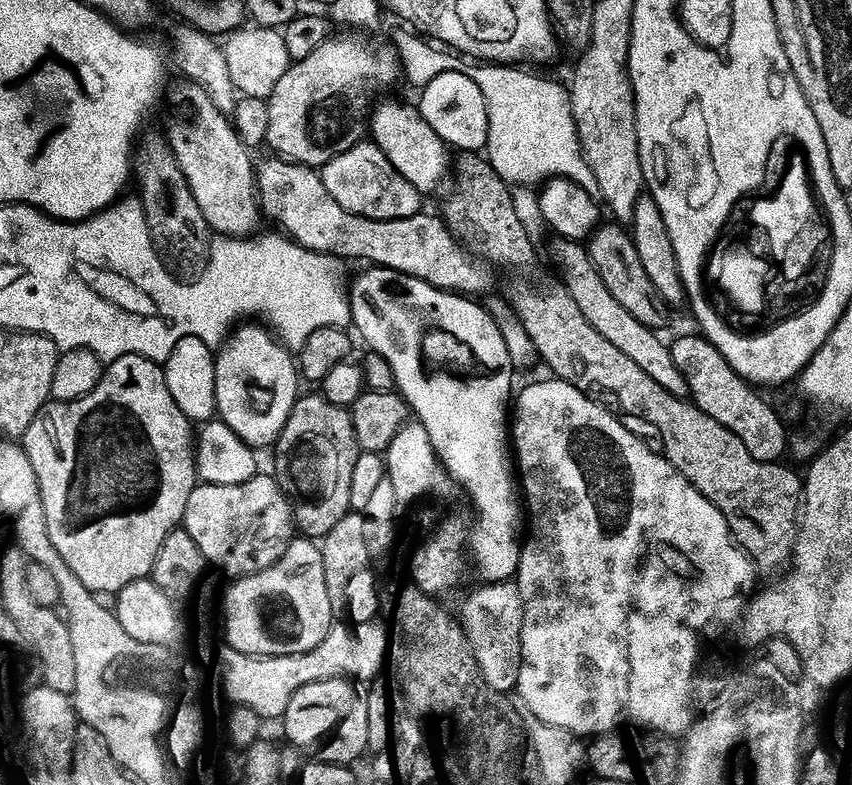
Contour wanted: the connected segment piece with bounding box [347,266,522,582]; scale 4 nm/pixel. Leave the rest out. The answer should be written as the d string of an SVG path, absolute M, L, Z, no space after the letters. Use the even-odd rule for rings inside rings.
M368 266L365 269L365 272L357 274L356 281L347 289L348 305L352 311L351 327L360 331L371 351L382 354L382 358L390 362L396 388L408 404L411 415L426 430L440 464L462 489L471 507L473 504L480 511L472 533L470 528L466 536L466 548L472 551L480 580L511 581L520 561L522 504L518 499L514 460L510 455L510 397L514 392L514 365L500 324L483 303L475 304L472 301L475 299L467 295L436 288L422 278L407 276L393 268Z

